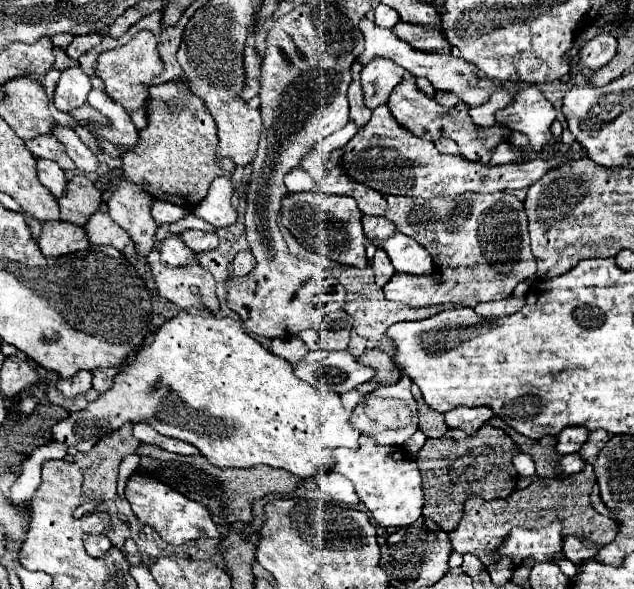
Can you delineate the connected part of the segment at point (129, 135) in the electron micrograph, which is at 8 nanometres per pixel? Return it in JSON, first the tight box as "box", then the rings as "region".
{"box":[88,89,138,149],"region":[[[92,89],[88,95],[88,105],[108,119],[106,125],[88,123],[90,133],[96,133],[96,137],[106,139],[116,147],[132,149],[138,143],[138,131],[134,129],[128,113],[124,113],[124,109],[120,109],[120,105],[116,105],[104,91]]]}

